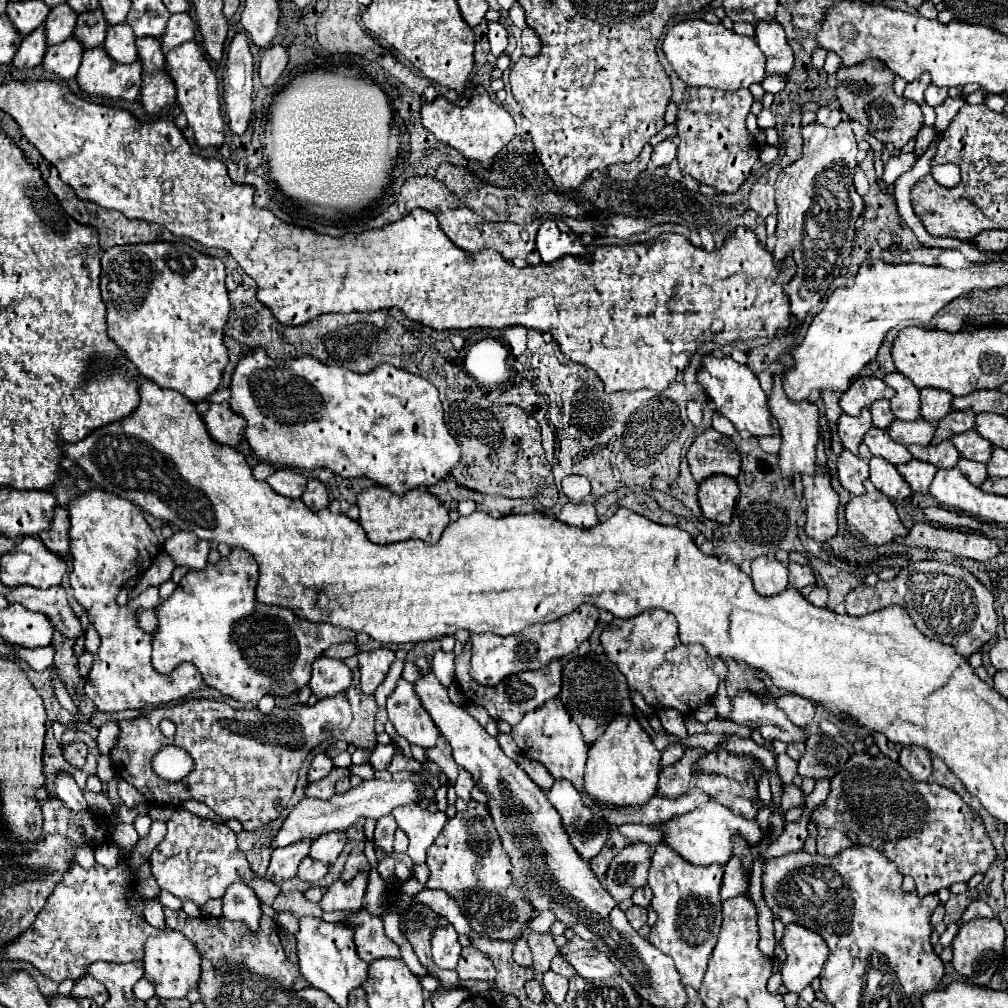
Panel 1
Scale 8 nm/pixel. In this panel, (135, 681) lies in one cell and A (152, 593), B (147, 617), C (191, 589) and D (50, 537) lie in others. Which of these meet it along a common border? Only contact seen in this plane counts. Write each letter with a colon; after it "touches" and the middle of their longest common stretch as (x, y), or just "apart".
A: touches (129, 609)
B: touches (139, 624)
C: touches (175, 667)
D: touches (68, 531)

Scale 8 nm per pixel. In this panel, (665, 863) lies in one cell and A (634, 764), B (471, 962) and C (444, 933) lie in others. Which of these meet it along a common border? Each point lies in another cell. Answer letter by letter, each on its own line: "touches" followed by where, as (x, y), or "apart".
A: apart
B: apart
C: apart

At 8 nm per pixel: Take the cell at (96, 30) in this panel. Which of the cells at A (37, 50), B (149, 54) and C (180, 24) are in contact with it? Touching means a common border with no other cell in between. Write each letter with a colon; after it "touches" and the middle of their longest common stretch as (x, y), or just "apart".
A: apart
B: apart
C: apart

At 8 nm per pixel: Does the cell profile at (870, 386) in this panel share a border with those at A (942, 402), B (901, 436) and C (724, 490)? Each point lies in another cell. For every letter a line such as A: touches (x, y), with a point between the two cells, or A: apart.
A: apart
B: apart
C: apart

